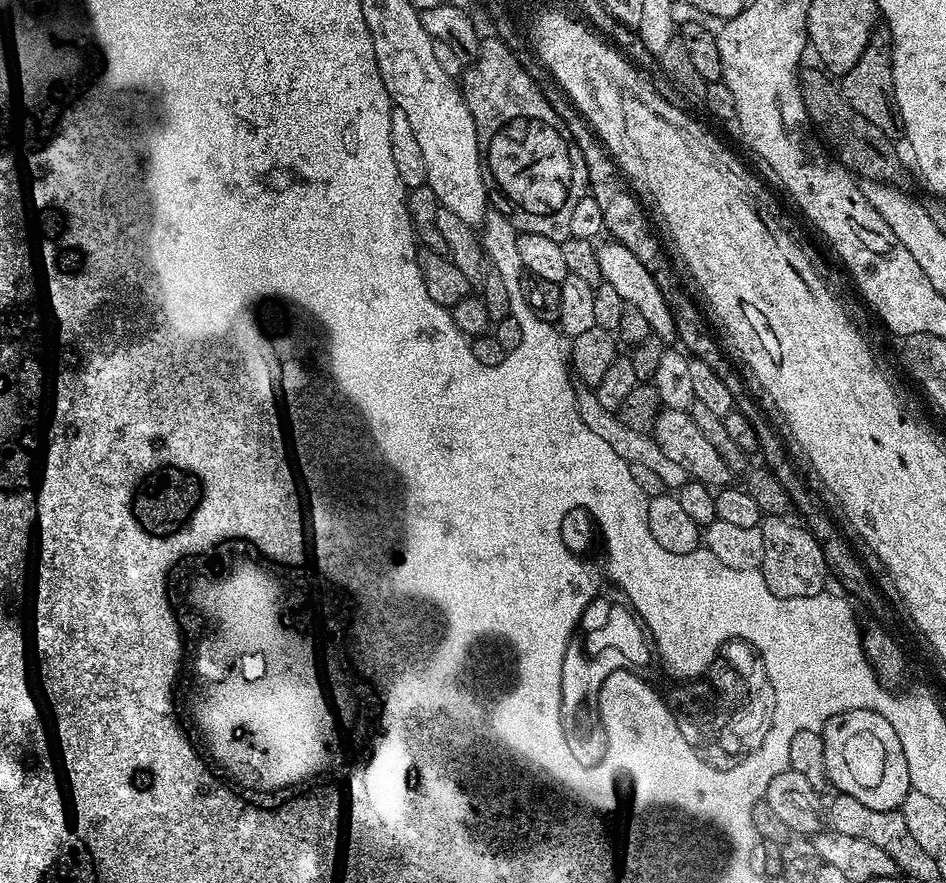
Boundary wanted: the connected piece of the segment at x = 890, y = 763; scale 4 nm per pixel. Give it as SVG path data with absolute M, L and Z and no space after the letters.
M850 710L837 716L831 716L822 729L824 738L824 757L826 758L826 774L828 783L839 794L850 794L850 798L858 798L858 802L870 806L870 810L899 809L906 794L912 791L910 770L906 762L906 754L902 750L902 742L898 742L898 734L894 734L894 726L882 718L874 710Z

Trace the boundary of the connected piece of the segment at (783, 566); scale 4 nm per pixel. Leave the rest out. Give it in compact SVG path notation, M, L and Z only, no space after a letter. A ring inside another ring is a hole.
M764 516L759 525L764 539L764 557L759 571L765 577L792 576L792 580L775 581L774 591L778 598L810 598L825 591L827 580L830 580L828 563L824 557L823 547L813 538L807 527L799 523L791 524L791 519L783 516ZM800 527L800 528L799 528Z

